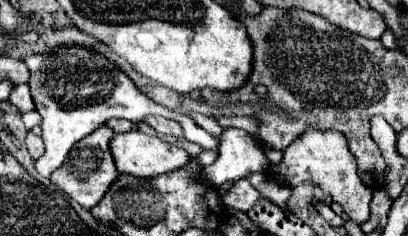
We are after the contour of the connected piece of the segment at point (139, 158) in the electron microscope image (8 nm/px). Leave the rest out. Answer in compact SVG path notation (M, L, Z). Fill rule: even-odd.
M138 129L114 135L110 141L110 153L114 157L116 169L120 173L130 173L134 177L156 177L156 175L168 173L172 169L178 169L190 161L190 155L184 149L166 143L156 135L146 135Z

